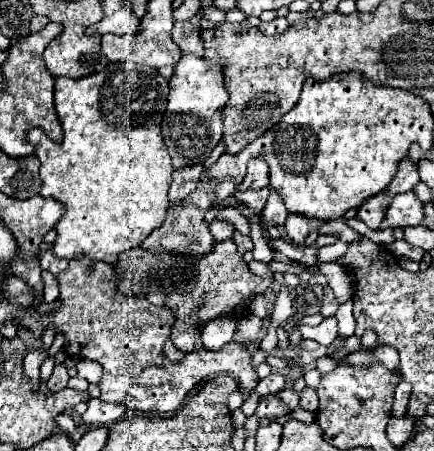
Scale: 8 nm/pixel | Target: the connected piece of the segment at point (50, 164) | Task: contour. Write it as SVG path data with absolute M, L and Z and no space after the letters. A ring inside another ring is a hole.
M112 62L102 72L90 74L82 80L70 80L64 76L56 78L54 104L64 130L64 140L52 142L40 138L34 146L36 156L40 158L40 194L66 206L64 216L56 224L58 236L52 252L58 258L90 256L114 264L118 254L140 246L142 240L166 218L166 192L174 168L160 134L160 122L168 104L168 82L154 68L132 62Z

